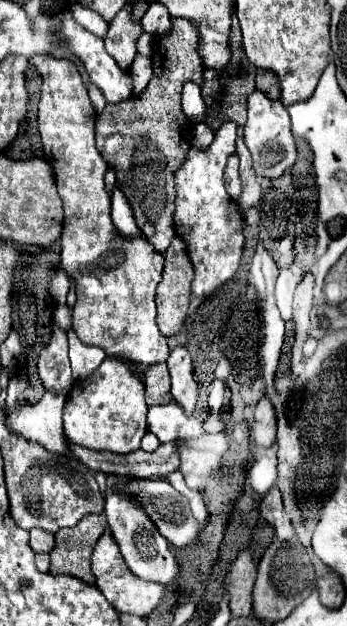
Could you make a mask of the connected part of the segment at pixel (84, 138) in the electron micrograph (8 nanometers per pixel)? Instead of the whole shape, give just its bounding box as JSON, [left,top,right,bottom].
[29,55,169,365]

